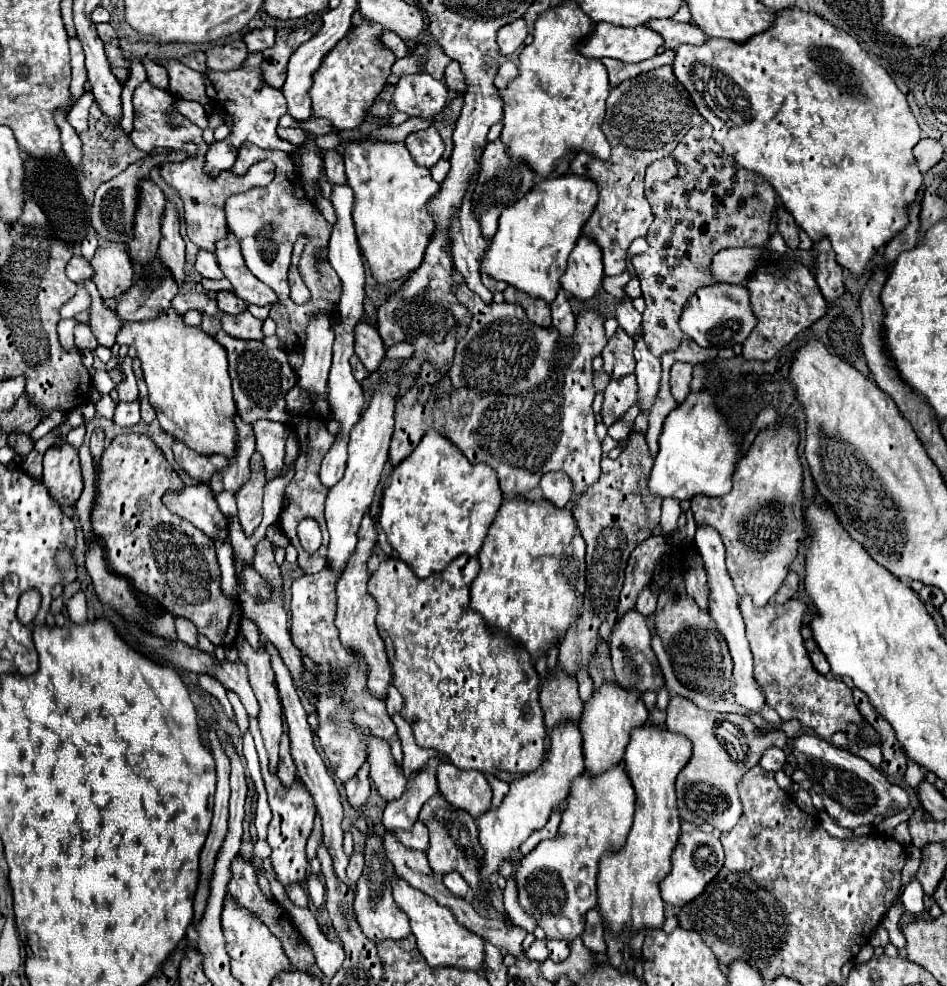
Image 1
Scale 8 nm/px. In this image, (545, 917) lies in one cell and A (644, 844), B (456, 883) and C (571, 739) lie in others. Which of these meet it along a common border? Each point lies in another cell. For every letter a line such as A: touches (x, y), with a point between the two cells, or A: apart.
A: touches (626, 835)
B: apart
C: touches (570, 785)

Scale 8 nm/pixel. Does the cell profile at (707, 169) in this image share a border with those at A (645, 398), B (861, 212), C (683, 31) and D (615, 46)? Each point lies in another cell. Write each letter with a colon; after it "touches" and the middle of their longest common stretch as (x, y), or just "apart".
A: touches (649, 348)
B: touches (739, 163)
C: apart
D: apart

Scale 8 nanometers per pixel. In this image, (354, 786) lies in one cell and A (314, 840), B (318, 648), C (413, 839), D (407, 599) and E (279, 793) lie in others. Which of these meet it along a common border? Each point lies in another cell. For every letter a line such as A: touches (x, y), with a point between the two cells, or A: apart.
A: apart
B: touches (356, 771)
C: apart
D: apart
E: apart

